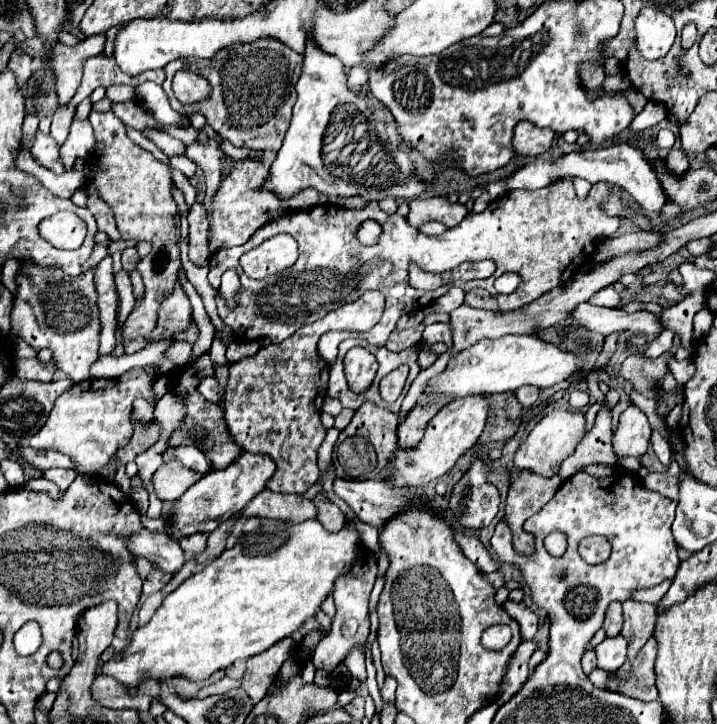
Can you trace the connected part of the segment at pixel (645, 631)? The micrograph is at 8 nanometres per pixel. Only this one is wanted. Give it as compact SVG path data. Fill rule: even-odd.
M625 600L623 602L623 614L625 614L625 624L621 634L627 638L628 650L626 663L617 671L618 675L627 678L630 670L630 661L639 654L643 644L649 640L649 636L655 630L657 624L657 614L653 604L643 604L637 600Z

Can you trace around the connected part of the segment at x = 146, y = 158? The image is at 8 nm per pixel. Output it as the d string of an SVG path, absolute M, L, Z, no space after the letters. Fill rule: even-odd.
M91 112L89 122L95 130L97 140L95 152L91 156L95 170L89 178L89 186L97 190L99 198L113 210L121 239L153 242L153 250L145 258L141 258L137 266L145 284L143 300L135 300L135 306L123 326L123 336L127 340L147 338L157 326L157 312L163 300L175 288L177 270L181 266L179 240L175 228L177 202L171 194L175 182L171 178L171 168L165 162L157 160L149 150L137 146L127 138L123 122L113 112Z

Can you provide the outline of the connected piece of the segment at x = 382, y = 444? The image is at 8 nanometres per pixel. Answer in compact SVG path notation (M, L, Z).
M363 402L349 426L340 432L339 438L365 436L369 442L373 442L381 472L387 466L391 454L397 450L397 424L399 420L391 410L379 408L375 402Z

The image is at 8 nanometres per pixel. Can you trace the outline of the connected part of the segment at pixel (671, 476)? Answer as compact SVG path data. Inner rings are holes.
M673 460L669 470L663 474L655 474L651 472L643 484L651 490L657 490L659 494L671 498L671 500L679 500L679 476L681 476L681 466Z

